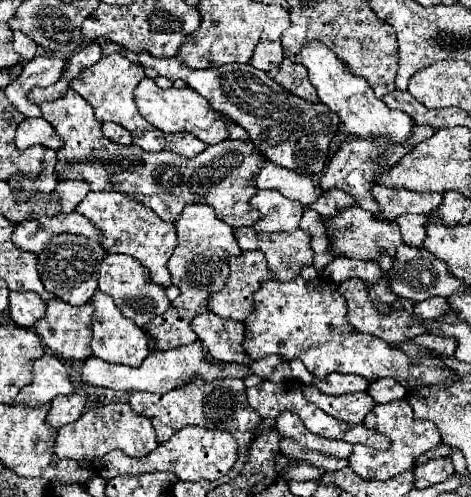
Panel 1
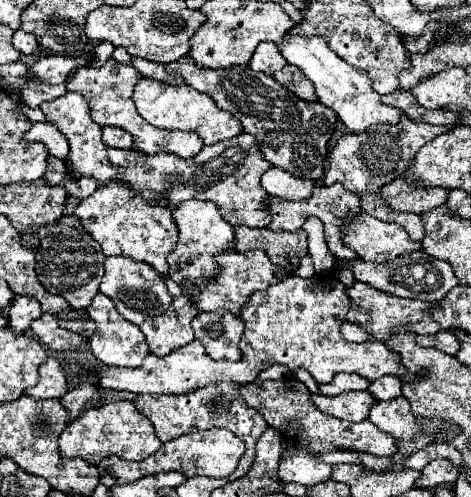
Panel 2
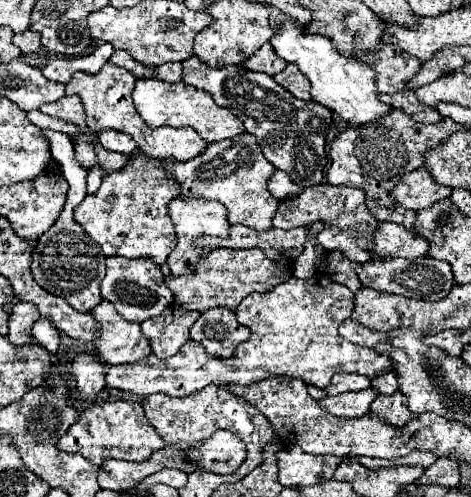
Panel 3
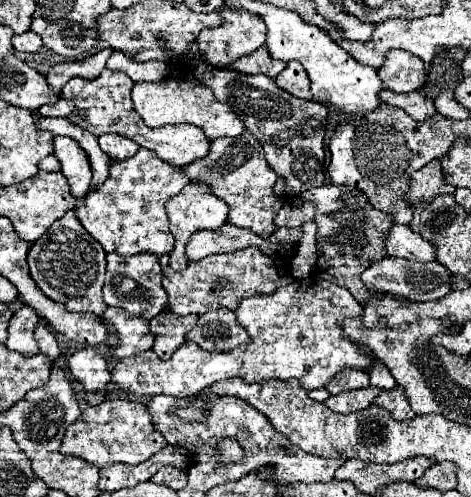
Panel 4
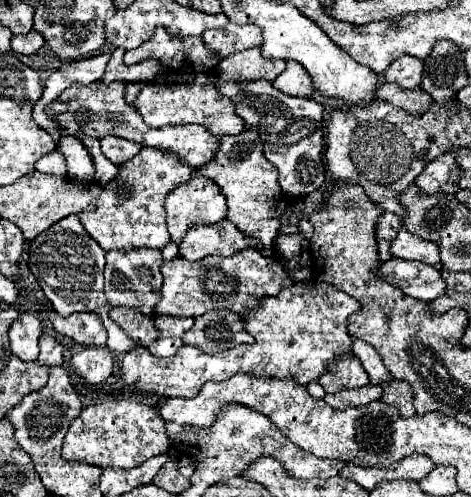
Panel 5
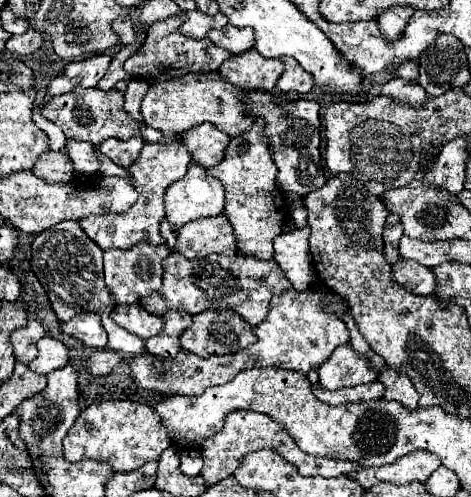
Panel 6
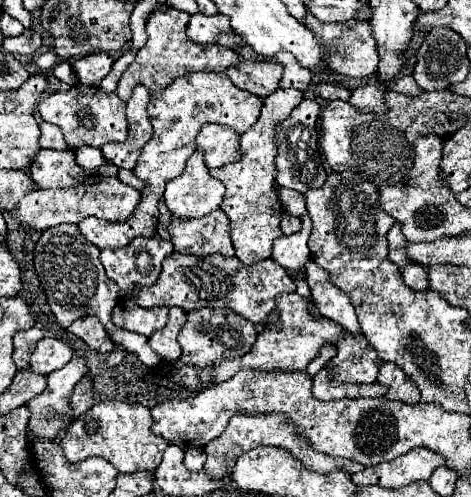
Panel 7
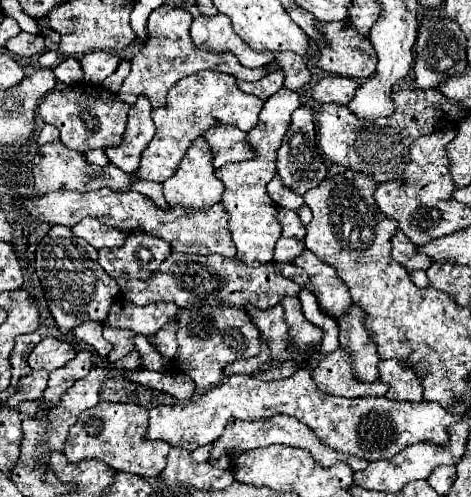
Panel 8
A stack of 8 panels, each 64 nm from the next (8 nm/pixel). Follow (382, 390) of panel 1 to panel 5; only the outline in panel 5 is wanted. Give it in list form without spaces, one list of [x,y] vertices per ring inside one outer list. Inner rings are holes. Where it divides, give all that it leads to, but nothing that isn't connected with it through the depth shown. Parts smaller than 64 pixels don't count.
[[[354,338],[352,340],[352,352],[362,360],[362,366],[364,370],[370,374],[370,382],[372,384],[382,384],[384,380],[390,380],[390,372],[386,370],[380,354],[364,340],[360,338]]]

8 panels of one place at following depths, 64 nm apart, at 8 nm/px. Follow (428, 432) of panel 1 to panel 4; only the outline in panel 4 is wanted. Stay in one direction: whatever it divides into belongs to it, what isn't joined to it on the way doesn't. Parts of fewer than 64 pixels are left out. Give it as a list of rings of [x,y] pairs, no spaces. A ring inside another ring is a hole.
[[[394,386],[392,390],[382,390],[382,394],[374,400],[374,404],[390,410],[396,420],[406,420],[416,416],[408,404],[408,398],[402,386]]]

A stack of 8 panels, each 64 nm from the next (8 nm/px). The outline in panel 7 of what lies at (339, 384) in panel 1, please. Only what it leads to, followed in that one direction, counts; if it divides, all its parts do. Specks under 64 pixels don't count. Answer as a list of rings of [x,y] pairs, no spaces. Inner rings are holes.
[[[344,332],[344,336],[338,340],[338,354],[326,364],[332,368],[332,382],[374,382],[378,376],[378,354],[368,344],[364,334],[350,334]]]

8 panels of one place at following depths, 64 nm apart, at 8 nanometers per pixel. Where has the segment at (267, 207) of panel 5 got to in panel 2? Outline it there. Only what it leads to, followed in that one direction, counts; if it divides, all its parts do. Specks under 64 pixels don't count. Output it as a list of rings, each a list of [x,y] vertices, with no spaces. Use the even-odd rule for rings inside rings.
[[[68,92],[60,100],[52,100],[48,104],[42,104],[40,110],[46,114],[46,118],[68,138],[70,142],[70,166],[68,170],[74,176],[94,176],[100,184],[106,184],[116,178],[124,178],[124,182],[130,188],[140,190],[140,194],[156,202],[162,196],[168,198],[170,210],[176,208],[176,202],[184,200],[212,200],[220,206],[220,212],[226,222],[232,226],[250,226],[250,228],[266,228],[272,222],[272,216],[266,210],[266,204],[270,202],[270,194],[262,188],[260,178],[262,174],[272,166],[262,158],[262,152],[248,132],[238,134],[236,138],[222,140],[212,146],[204,146],[198,156],[194,158],[178,158],[172,154],[160,154],[160,156],[146,156],[142,152],[134,150],[116,150],[102,144],[102,128],[92,122],[88,104],[80,94]]]

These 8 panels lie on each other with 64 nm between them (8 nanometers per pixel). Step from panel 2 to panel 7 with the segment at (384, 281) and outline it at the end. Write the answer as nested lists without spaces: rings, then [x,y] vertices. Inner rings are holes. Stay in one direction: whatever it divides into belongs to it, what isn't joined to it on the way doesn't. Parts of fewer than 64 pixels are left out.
[[[408,264],[406,268],[402,268],[402,278],[412,290],[426,290],[428,288],[426,276],[428,276],[428,272],[420,264]]]

